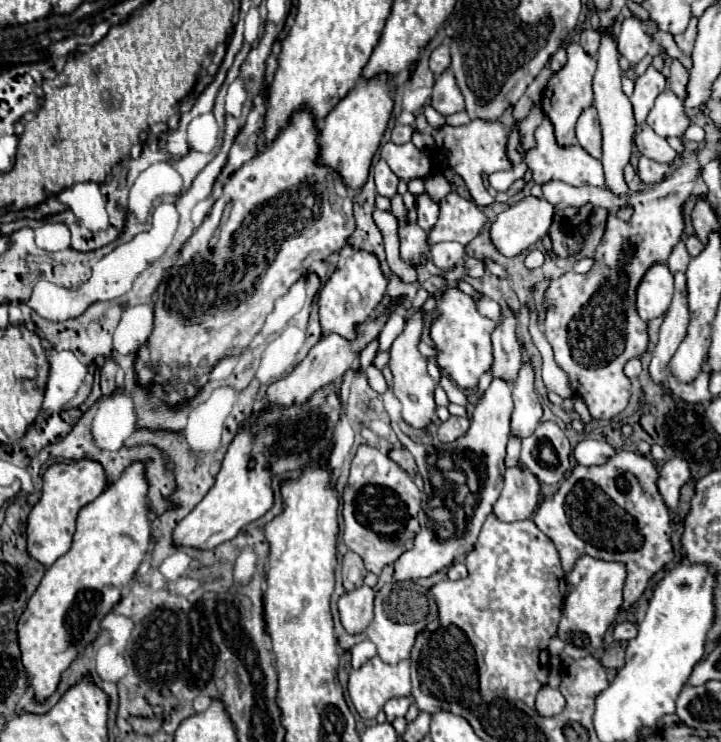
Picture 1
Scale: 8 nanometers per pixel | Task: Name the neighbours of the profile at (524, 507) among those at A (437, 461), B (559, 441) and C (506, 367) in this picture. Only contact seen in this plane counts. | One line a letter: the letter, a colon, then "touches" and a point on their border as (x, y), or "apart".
A: touches (501, 491)
B: touches (531, 471)
C: apart

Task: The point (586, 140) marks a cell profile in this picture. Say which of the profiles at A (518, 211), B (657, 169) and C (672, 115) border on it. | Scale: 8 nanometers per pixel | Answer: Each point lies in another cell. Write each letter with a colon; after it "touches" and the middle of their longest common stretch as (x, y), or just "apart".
A: apart
B: apart
C: apart

